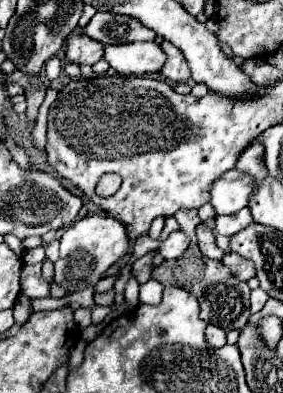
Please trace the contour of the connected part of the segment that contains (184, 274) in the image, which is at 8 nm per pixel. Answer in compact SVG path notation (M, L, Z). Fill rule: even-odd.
M180 209L175 215L181 230L188 235L190 239L190 247L186 249L186 253L178 259L172 261L164 261L162 265L154 267L152 277L158 279L162 285L178 285L190 293L196 295L198 303L200 303L200 319L204 319L206 323L218 325L226 331L230 329L242 329L248 321L250 315L250 287L244 281L238 281L232 271L228 267L224 267L222 261L212 261L208 257L204 257L196 245L196 227L201 220L198 216L197 209ZM176 265L178 265L178 273L176 273Z

